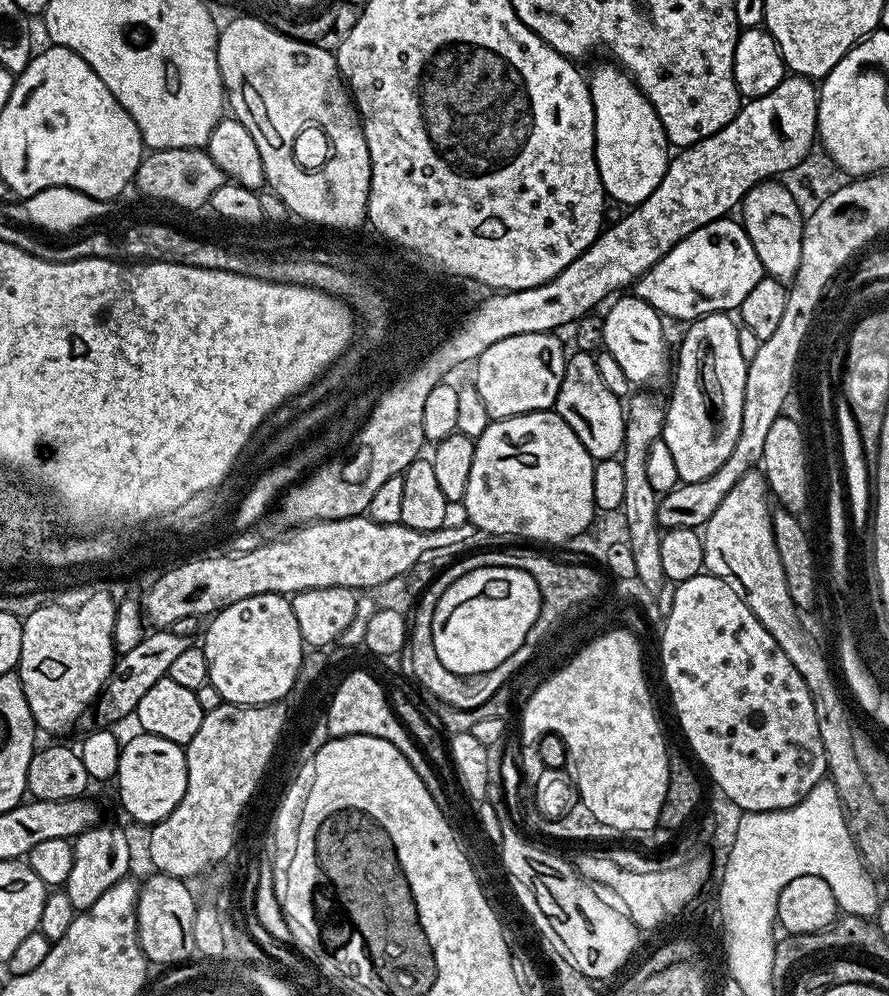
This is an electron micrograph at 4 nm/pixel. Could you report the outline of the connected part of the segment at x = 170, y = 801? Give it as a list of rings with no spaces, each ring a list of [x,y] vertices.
[[[136,734],[128,745],[125,743],[121,747],[114,785],[120,791],[120,804],[124,807],[125,814],[140,824],[151,826],[166,819],[174,810],[174,806],[178,806],[178,802],[182,802],[182,794],[186,794],[187,777],[186,752],[181,745],[170,742],[166,738]]]

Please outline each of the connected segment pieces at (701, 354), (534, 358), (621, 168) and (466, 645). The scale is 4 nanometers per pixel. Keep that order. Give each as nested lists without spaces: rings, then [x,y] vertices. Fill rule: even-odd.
[[[715,312],[699,316],[687,325],[684,341],[680,344],[680,353],[674,356],[674,372],[676,381],[672,384],[672,397],[666,400],[664,414],[664,431],[662,439],[670,446],[670,454],[674,457],[674,466],[678,469],[681,482],[702,482],[702,478],[710,478],[722,462],[730,458],[736,449],[736,443],[742,430],[742,402],[746,394],[746,370],[749,357],[742,354],[742,346],[738,346],[740,328],[737,321],[727,312]]]
[[[539,332],[538,334],[514,334],[514,338],[502,338],[502,342],[494,342],[490,350],[483,352],[476,361],[476,381],[474,387],[478,398],[482,398],[482,406],[488,411],[492,420],[505,420],[511,416],[521,416],[527,412],[546,412],[555,405],[558,390],[562,386],[566,351],[556,332]]]
[[[607,62],[601,68],[590,72],[590,87],[592,89],[592,105],[594,106],[594,122],[596,123],[596,161],[602,178],[602,186],[609,197],[612,196],[624,206],[641,204],[662,182],[668,169],[670,145],[664,137],[664,128],[660,125],[658,114],[645,96],[640,93],[640,87],[633,82],[627,72],[621,70],[615,63]]]
[[[490,566],[470,570],[458,578],[450,586],[448,596],[440,600],[440,608],[436,608],[436,654],[438,662],[459,676],[482,674],[486,670],[494,670],[494,666],[505,666],[515,657],[515,650],[528,644],[528,635],[540,613],[540,591],[538,582],[530,578],[530,574],[521,568],[506,566]]]

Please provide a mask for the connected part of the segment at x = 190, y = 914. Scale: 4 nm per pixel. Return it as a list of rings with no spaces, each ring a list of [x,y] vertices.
[[[152,874],[148,881],[140,884],[140,897],[136,903],[136,921],[138,922],[138,938],[149,965],[180,964],[194,956],[196,946],[194,942],[194,920],[198,907],[198,900],[192,897],[189,885],[183,880],[163,874]]]

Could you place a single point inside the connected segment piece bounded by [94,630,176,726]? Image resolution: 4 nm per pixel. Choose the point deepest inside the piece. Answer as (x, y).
(135, 671)

